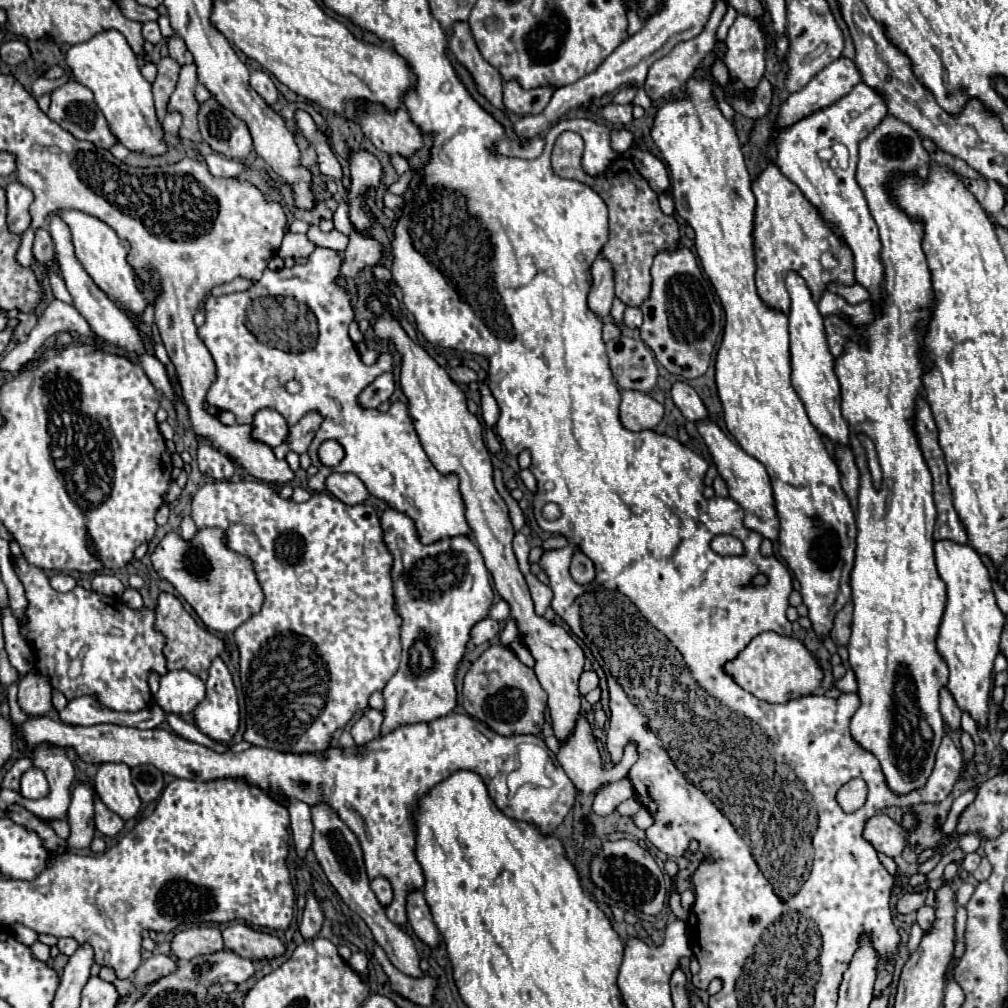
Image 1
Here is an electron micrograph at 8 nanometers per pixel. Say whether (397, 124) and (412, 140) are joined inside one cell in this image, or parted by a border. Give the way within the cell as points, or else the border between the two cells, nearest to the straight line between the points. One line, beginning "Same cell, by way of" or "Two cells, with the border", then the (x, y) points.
Same cell, by way of (408, 142)

